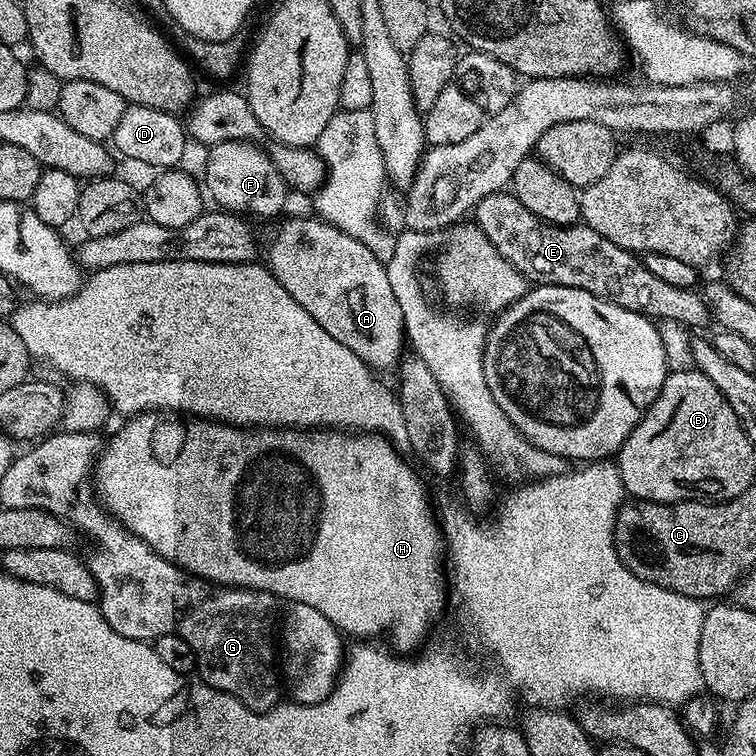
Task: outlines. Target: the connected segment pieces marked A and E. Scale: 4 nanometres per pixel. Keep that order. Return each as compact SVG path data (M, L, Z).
M309 216L279 221L280 229L268 244L268 271L330 338L354 350L373 370L395 369L406 352L406 333L385 261L351 231Z
M508 190L486 194L486 198L479 200L474 209L474 222L490 238L494 248L524 277L536 284L553 284L586 290L598 298L610 301L611 304L617 304L631 312L640 312L649 318L677 320L689 330L704 328L708 322L710 323L708 303L699 291L662 282L657 275L650 274L650 270L637 253L628 252L622 246L614 246L610 238L602 238L598 230L586 223L577 222L567 226L547 224L545 220L530 214L530 210L526 210L526 206L522 206L522 202L518 202L518 198Z

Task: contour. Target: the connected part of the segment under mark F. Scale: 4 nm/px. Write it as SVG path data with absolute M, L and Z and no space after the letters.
M227 140L207 149L208 161L204 164L204 180L209 197L217 200L221 209L233 214L252 216L276 216L284 208L290 189L271 155L259 148L259 143L247 140Z

